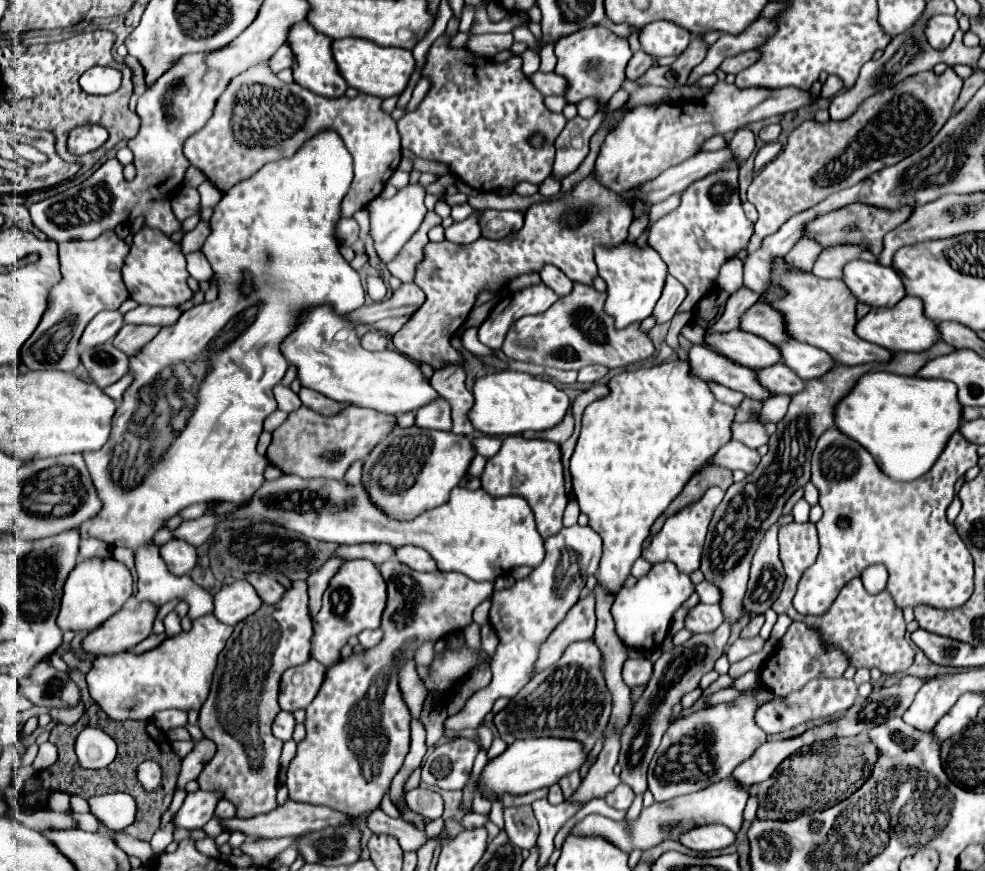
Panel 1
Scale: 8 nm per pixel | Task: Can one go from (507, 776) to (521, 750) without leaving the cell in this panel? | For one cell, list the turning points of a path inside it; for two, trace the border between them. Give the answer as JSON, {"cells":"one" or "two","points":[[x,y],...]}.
{"cells":"one","points":[[516,777]]}

